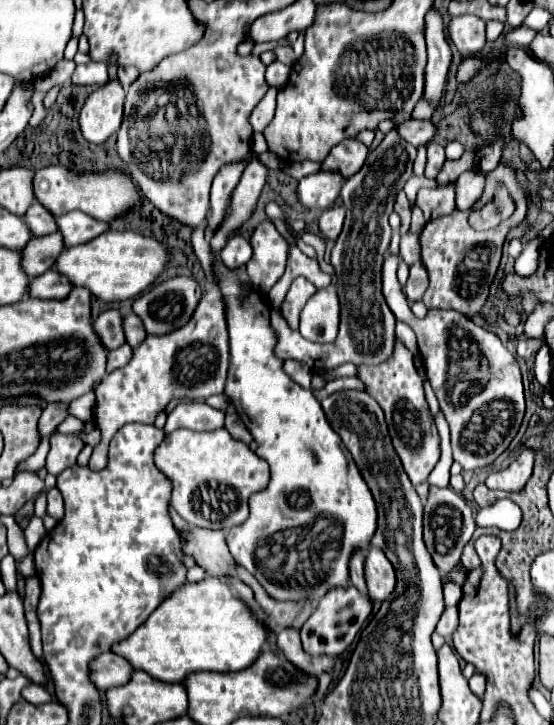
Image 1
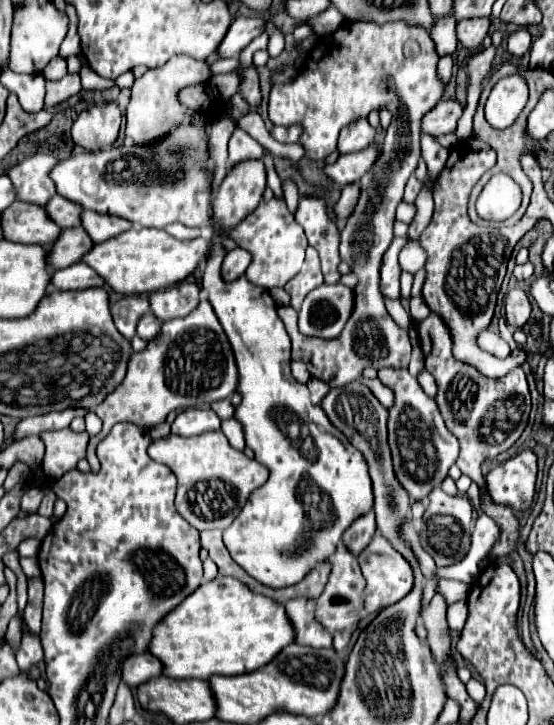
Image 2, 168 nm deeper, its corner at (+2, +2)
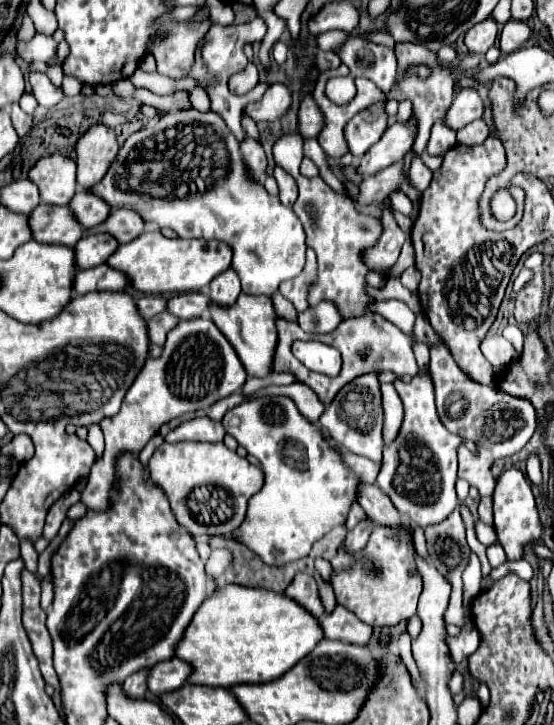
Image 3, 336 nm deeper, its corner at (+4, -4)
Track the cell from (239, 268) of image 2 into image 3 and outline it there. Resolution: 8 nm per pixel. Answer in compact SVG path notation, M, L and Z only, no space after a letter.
M228 269L208 285L208 293L210 293L210 301L214 305L230 307L236 303L238 295L242 293L240 291L240 279L236 277L236 273L232 269Z

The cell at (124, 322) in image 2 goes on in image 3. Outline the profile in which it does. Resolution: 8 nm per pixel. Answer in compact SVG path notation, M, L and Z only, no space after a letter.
M142 295L138 299L138 309L144 319L152 319L154 315L166 311L166 303L168 303L168 299L162 295Z

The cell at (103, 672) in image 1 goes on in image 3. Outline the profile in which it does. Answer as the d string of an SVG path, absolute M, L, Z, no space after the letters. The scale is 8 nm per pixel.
M178 657L160 661L150 669L148 677L148 689L154 695L164 695L180 689L188 681L188 673L192 673L192 665L186 661L180 661Z

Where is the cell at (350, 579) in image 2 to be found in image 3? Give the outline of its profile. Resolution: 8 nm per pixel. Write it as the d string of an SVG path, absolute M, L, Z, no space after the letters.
M372 519L360 521L352 531L348 531L348 535L346 535L346 539L344 539L344 547L346 547L350 553L364 549L364 545L366 545L366 541L368 541L368 537L370 537L372 527L374 527Z

